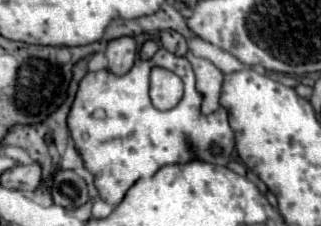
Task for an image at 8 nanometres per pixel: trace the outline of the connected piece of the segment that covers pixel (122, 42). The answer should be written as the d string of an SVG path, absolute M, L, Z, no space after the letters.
M115 38L109 42L105 56L109 60L109 70L113 74L127 74L139 54L135 38Z

